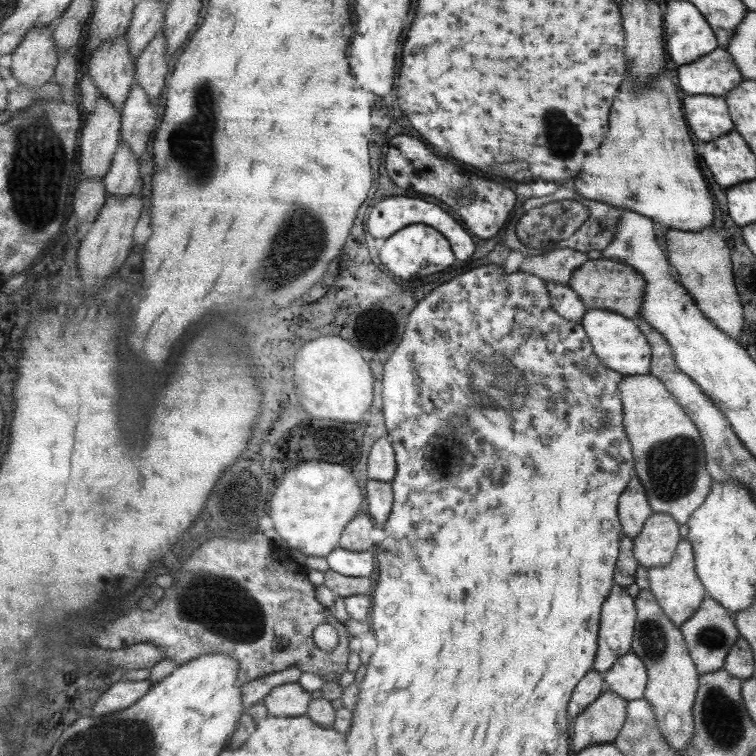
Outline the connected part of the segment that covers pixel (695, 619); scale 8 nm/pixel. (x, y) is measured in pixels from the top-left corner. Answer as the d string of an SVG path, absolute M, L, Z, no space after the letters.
M709 596L700 605L698 612L684 624L681 624L679 629L687 641L691 658L695 661L701 676L703 674L715 673L717 670L722 669L726 664L728 653L731 652L731 648L741 636L738 627L735 625L735 619L727 607L724 607Z

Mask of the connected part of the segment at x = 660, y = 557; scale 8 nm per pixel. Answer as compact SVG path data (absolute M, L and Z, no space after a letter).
M654 512L639 536L633 538L633 553L639 566L649 569L670 564L682 540L679 526L671 515Z

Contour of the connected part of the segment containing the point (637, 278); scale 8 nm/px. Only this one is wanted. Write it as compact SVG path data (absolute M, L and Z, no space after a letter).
M603 256L596 260L590 258L586 264L576 269L568 286L572 287L572 290L580 295L580 298L586 304L587 310L617 311L629 319L636 320L643 310L647 279L635 267Z

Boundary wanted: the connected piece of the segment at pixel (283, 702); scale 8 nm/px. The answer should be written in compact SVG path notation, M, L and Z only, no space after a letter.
M298 683L283 684L272 689L263 698L270 715L275 717L299 717L306 715L310 708L311 691L306 692Z

